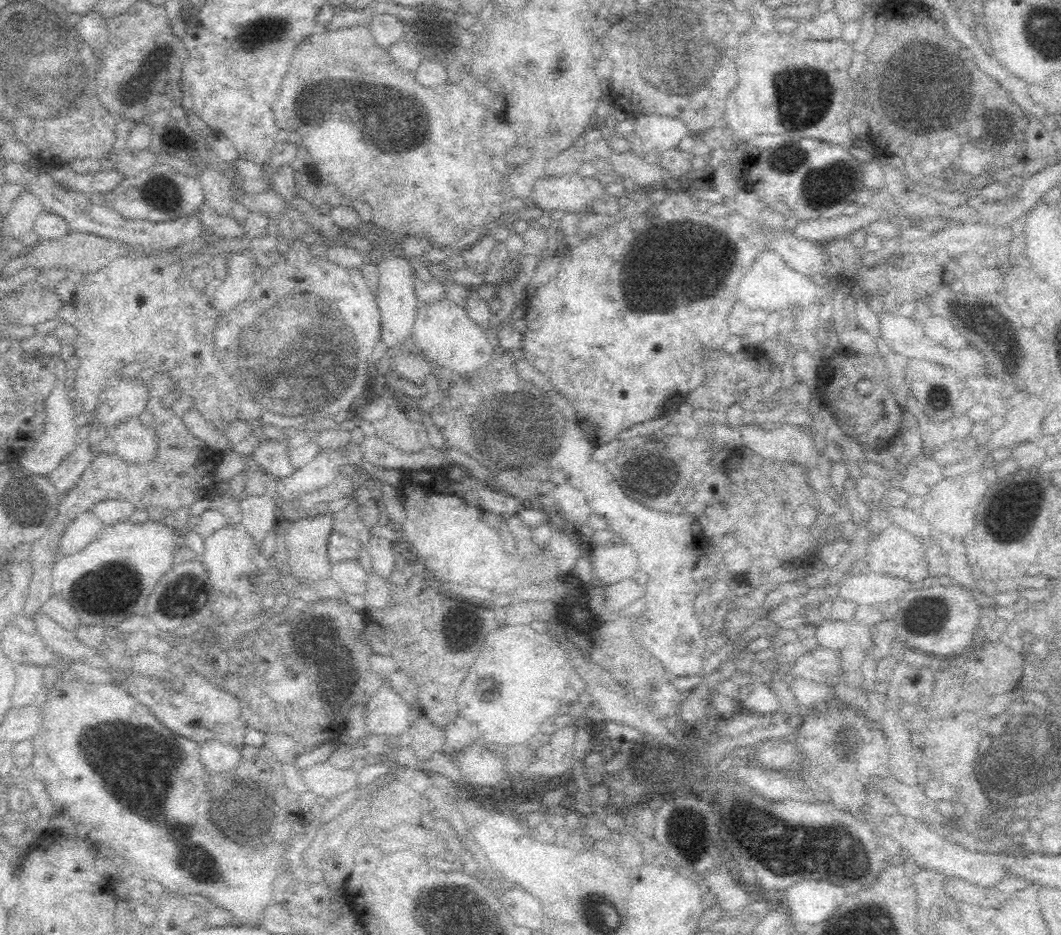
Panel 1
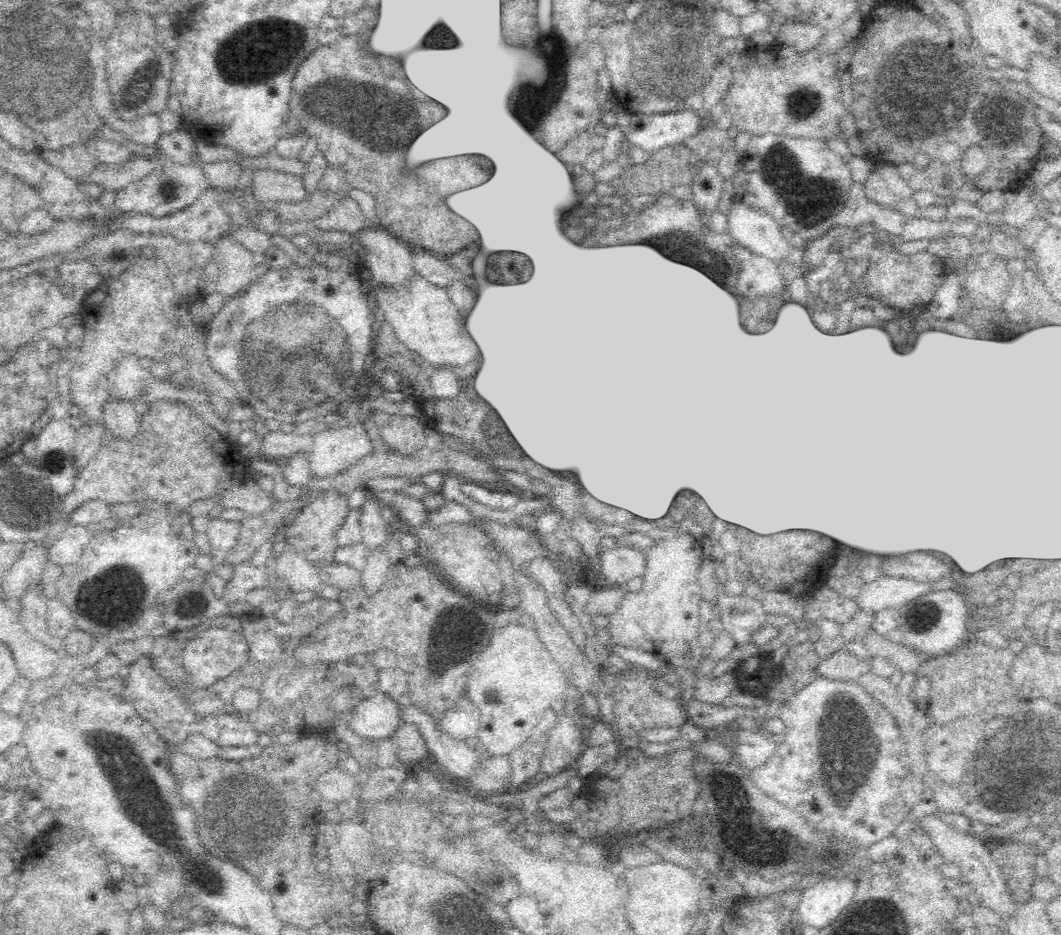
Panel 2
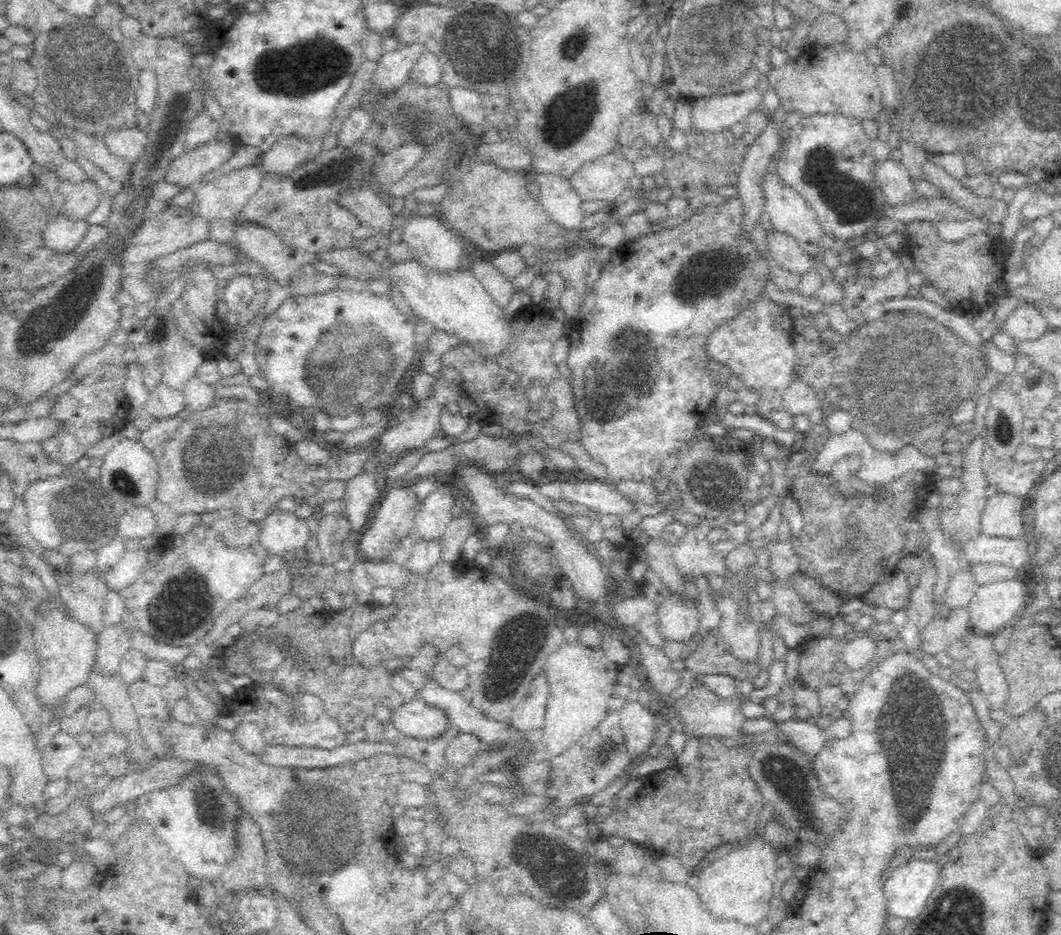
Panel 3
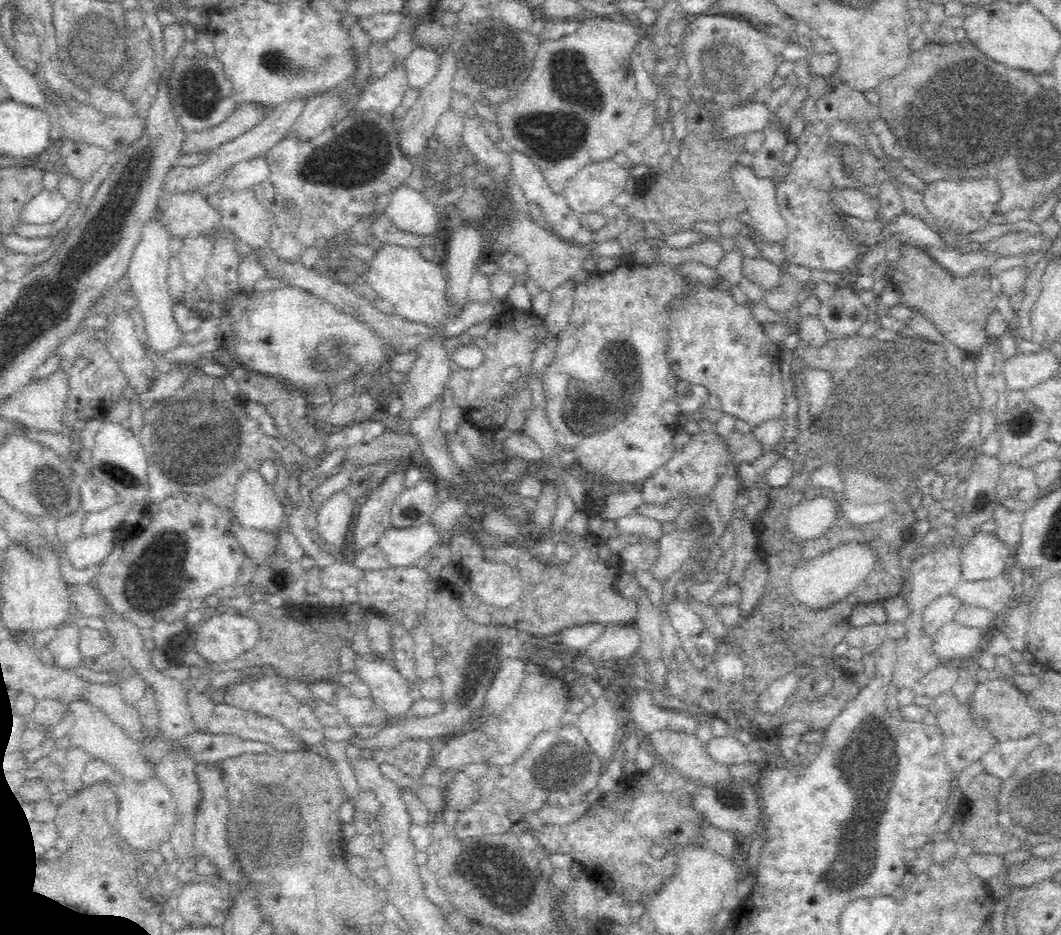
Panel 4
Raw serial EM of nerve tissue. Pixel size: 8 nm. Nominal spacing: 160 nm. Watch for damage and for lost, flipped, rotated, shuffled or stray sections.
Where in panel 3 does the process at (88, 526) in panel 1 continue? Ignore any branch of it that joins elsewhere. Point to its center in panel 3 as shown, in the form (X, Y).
(130, 568)

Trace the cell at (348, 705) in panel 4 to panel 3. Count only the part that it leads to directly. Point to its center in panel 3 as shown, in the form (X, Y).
(416, 720)

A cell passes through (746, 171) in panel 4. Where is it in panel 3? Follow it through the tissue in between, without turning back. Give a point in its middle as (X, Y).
(788, 212)

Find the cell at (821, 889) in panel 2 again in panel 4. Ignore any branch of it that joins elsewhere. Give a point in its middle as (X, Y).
(865, 923)

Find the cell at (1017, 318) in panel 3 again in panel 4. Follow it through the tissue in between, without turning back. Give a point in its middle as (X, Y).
(1026, 370)

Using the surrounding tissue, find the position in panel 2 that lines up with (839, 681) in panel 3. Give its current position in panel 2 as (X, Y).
(771, 694)

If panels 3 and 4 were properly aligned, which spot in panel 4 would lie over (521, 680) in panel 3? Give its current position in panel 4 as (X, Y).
(484, 685)

